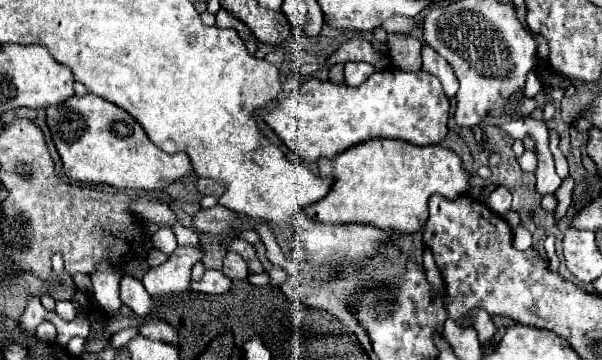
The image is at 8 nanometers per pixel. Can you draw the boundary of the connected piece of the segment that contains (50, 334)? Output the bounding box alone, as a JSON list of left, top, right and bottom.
[36,321,56,343]

